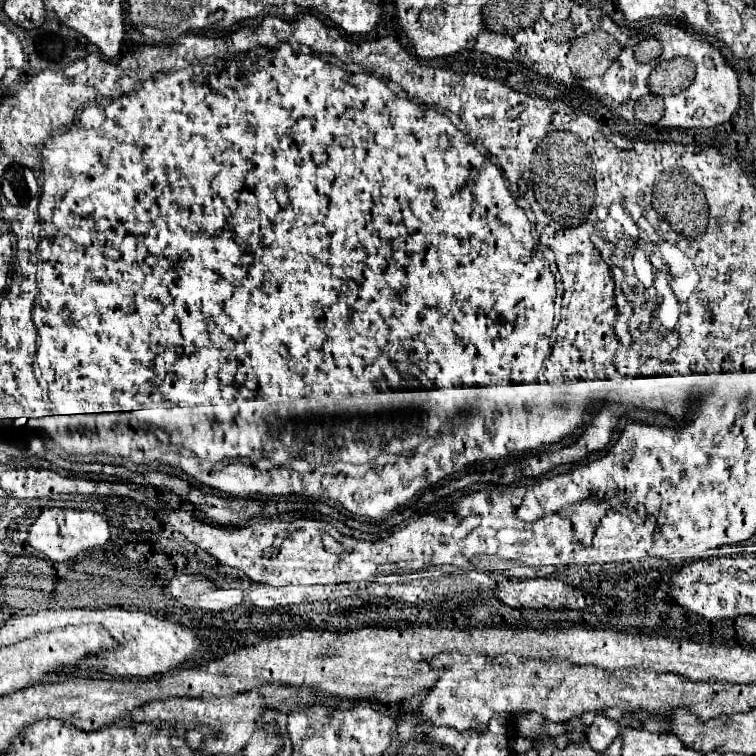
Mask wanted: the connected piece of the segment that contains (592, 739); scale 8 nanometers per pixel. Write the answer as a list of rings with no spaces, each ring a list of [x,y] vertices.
[[[596,713],[596,719],[588,727],[588,745],[596,751],[606,751],[606,747],[618,735],[618,723],[604,713]]]

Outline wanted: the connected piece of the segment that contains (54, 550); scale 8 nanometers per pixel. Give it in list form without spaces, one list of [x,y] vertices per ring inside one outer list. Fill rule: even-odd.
[[[46,509],[30,527],[30,543],[48,559],[62,563],[74,559],[80,551],[104,547],[110,541],[110,521],[96,511],[78,509]]]

